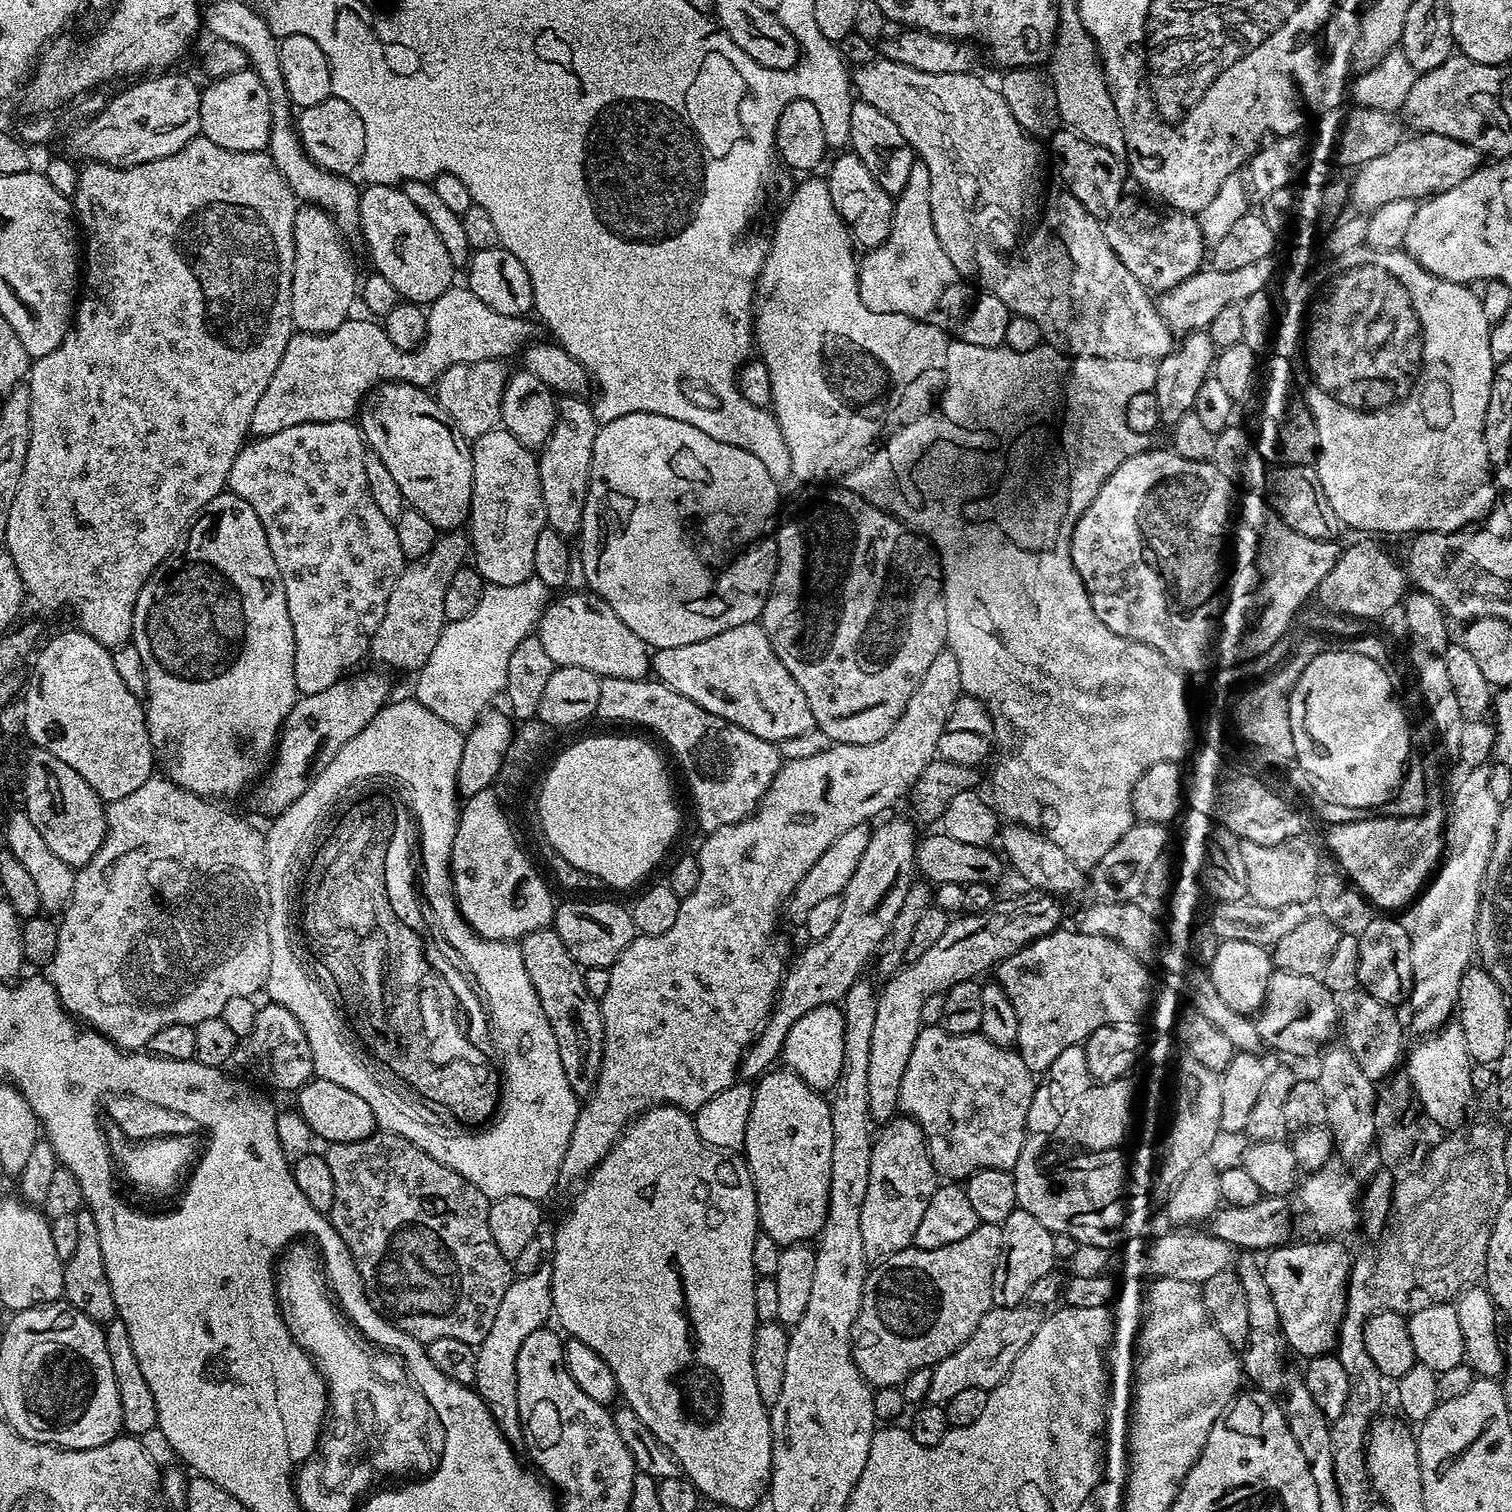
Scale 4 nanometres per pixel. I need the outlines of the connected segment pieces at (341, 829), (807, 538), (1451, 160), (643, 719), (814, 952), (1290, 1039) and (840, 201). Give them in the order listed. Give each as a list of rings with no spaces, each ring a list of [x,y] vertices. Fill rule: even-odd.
[[[409,698],[409,700],[396,700],[396,701],[395,701],[395,700],[396,700],[396,699],[393,699],[393,700],[392,700],[392,701],[391,701],[391,702],[389,702],[389,703],[387,703],[387,704],[385,704],[385,706],[384,706],[384,708],[383,708],[383,709],[382,709],[382,710],[378,710],[378,714],[374,714],[374,718],[370,718],[370,722],[369,722],[369,723],[368,723],[368,725],[367,725],[367,726],[366,726],[366,730],[362,730],[362,734],[354,734],[354,738],[350,738],[350,742],[346,742],[346,746],[342,746],[342,750],[338,750],[338,754],[334,754],[334,762],[330,762],[330,766],[326,766],[326,767],[325,767],[325,768],[323,768],[323,770],[321,770],[321,772],[319,772],[319,773],[318,773],[318,774],[317,774],[317,775],[316,775],[316,777],[315,777],[315,778],[314,778],[314,779],[313,779],[313,780],[312,780],[312,781],[311,781],[311,782],[310,782],[310,786],[309,786],[309,787],[308,787],[308,789],[307,789],[307,790],[306,790],[306,794],[302,794],[302,798],[298,798],[298,802],[294,802],[294,803],[293,803],[293,804],[292,804],[292,805],[291,805],[291,806],[290,806],[290,807],[288,807],[288,808],[287,808],[287,809],[286,809],[286,811],[284,811],[284,812],[282,812],[282,813],[280,813],[280,815],[279,815],[279,816],[277,816],[277,817],[275,817],[275,819],[273,819],[273,820],[272,820],[272,821],[271,821],[271,824],[272,824],[272,832],[270,832],[270,831],[267,831],[267,832],[266,832],[266,833],[265,833],[265,840],[266,840],[266,842],[267,842],[267,885],[268,885],[268,887],[269,887],[269,895],[270,895],[270,919],[269,919],[269,921],[268,921],[268,923],[267,923],[267,925],[268,925],[268,927],[269,927],[269,937],[270,937],[270,958],[271,958],[271,962],[270,962],[270,974],[268,974],[268,975],[267,975],[267,982],[266,982],[266,984],[265,984],[265,991],[266,991],[266,996],[267,996],[267,999],[268,999],[268,1000],[269,1000],[269,1001],[271,1001],[271,1003],[274,1003],[274,1004],[277,1004],[277,1005],[278,1005],[278,1006],[282,1006],[282,1007],[285,1007],[285,1008],[286,1008],[286,1010],[288,1010],[288,1011],[290,1011],[290,1013],[292,1013],[292,1014],[294,1014],[294,1018],[296,1018],[296,1019],[297,1019],[297,1020],[298,1020],[298,1022],[300,1022],[300,1023],[301,1023],[301,1026],[302,1026],[302,1030],[304,1030],[304,1031],[305,1031],[305,1034],[306,1034],[306,1039],[307,1039],[307,1041],[308,1041],[308,1043],[309,1043],[309,1044],[310,1044],[310,1054],[312,1054],[312,1055],[313,1055],[313,1070],[314,1070],[314,1073],[315,1073],[315,1075],[316,1075],[316,1076],[317,1076],[317,1077],[319,1077],[319,1079],[321,1079],[321,1080],[325,1080],[325,1081],[326,1081],[326,1082],[335,1082],[335,1083],[336,1083],[336,1084],[337,1084],[337,1085],[338,1085],[338,1086],[343,1086],[343,1087],[344,1087],[344,1088],[345,1088],[345,1090],[351,1090],[351,1091],[352,1091],[352,1092],[353,1092],[353,1093],[354,1093],[354,1094],[358,1094],[358,1098],[363,1098],[363,1100],[364,1100],[364,1101],[366,1101],[366,1103],[367,1103],[367,1104],[369,1104],[369,1105],[370,1105],[370,1110],[374,1110],[374,1118],[375,1118],[375,1119],[376,1119],[376,1126],[377,1126],[377,1129],[379,1129],[379,1131],[382,1131],[382,1132],[389,1132],[389,1133],[390,1133],[390,1134],[398,1134],[398,1135],[399,1135],[399,1136],[401,1136],[401,1137],[402,1137],[402,1138],[406,1138],[406,1139],[407,1139],[407,1140],[409,1140],[409,1141],[410,1141],[410,1142],[414,1142],[414,1146],[418,1146],[418,1150],[422,1150],[422,1151],[423,1151],[423,1152],[425,1152],[425,1153],[426,1153],[426,1154],[430,1154],[430,1158],[434,1158],[434,1162],[442,1162],[442,1166],[450,1166],[450,1170],[454,1170],[454,1171],[455,1171],[455,1172],[457,1172],[457,1173],[458,1173],[458,1174],[462,1174],[462,1178],[466,1178],[466,1182],[474,1182],[474,1186],[478,1186],[478,1190],[482,1190],[482,1194],[486,1194],[486,1195],[487,1195],[487,1196],[488,1196],[488,1198],[489,1198],[489,1201],[493,1201],[493,1200],[497,1200],[497,1199],[498,1199],[498,1198],[510,1198],[510,1194],[519,1194],[519,1196],[520,1196],[520,1197],[522,1197],[522,1198],[530,1198],[530,1199],[531,1199],[531,1200],[538,1200],[538,1201],[541,1201],[541,1202],[544,1202],[544,1201],[547,1201],[547,1200],[546,1200],[546,1198],[547,1198],[547,1196],[548,1196],[548,1195],[550,1195],[550,1194],[551,1194],[551,1192],[552,1192],[552,1191],[554,1191],[554,1190],[555,1190],[555,1188],[558,1188],[558,1181],[559,1181],[559,1179],[560,1179],[560,1167],[561,1167],[561,1166],[562,1166],[562,1158],[563,1158],[563,1157],[564,1157],[564,1155],[565,1155],[565,1154],[566,1154],[566,1146],[570,1146],[570,1138],[571,1138],[571,1137],[572,1137],[572,1135],[573,1135],[573,1134],[574,1134],[574,1122],[575,1122],[575,1121],[576,1121],[576,1119],[577,1119],[577,1118],[578,1118],[578,1114],[579,1114],[579,1113],[580,1113],[580,1105],[581,1105],[581,1101],[580,1101],[580,1100],[579,1100],[579,1099],[578,1099],[578,1097],[576,1097],[576,1095],[575,1095],[575,1094],[574,1094],[574,1090],[573,1090],[573,1089],[572,1089],[572,1087],[571,1087],[571,1086],[570,1086],[570,1082],[566,1082],[566,1070],[562,1070],[562,1058],[558,1058],[558,1042],[554,1042],[554,1030],[550,1030],[550,1022],[546,1022],[546,1014],[542,1014],[542,1002],[538,1002],[538,994],[537,994],[537,993],[536,993],[536,991],[535,991],[535,990],[534,990],[534,982],[530,982],[530,974],[526,974],[526,962],[522,962],[522,950],[521,950],[521,949],[520,949],[520,946],[519,946],[519,943],[516,943],[516,942],[513,942],[513,941],[510,941],[510,940],[491,940],[491,939],[490,939],[490,938],[482,938],[482,937],[481,937],[481,936],[480,936],[480,935],[478,935],[478,933],[476,933],[476,931],[474,931],[474,930],[473,930],[473,929],[472,929],[472,928],[471,928],[471,927],[470,927],[470,926],[469,926],[469,925],[468,925],[468,923],[467,923],[467,922],[465,922],[465,921],[464,921],[464,918],[463,918],[463,916],[462,916],[462,914],[461,914],[461,913],[460,913],[460,911],[459,911],[459,909],[457,909],[457,908],[456,908],[456,895],[454,895],[454,894],[453,894],[453,893],[452,893],[452,847],[453,847],[453,846],[454,846],[454,834],[455,834],[455,833],[456,833],[456,827],[457,827],[457,826],[458,826],[458,822],[459,822],[459,821],[460,821],[460,809],[461,809],[461,805],[460,805],[460,804],[459,804],[459,803],[458,803],[458,793],[457,793],[457,788],[456,788],[456,775],[457,775],[457,774],[458,774],[458,764],[459,764],[459,763],[460,763],[460,761],[461,761],[461,757],[462,757],[462,750],[463,750],[463,744],[464,744],[464,739],[465,739],[465,733],[464,733],[464,732],[463,732],[463,731],[461,731],[461,729],[459,729],[459,728],[455,728],[455,727],[454,727],[454,726],[452,726],[452,725],[450,725],[450,724],[449,724],[449,723],[448,723],[448,722],[444,722],[444,721],[443,721],[443,720],[442,720],[442,718],[438,718],[438,715],[437,715],[437,714],[434,714],[434,712],[431,712],[431,711],[430,711],[430,710],[428,710],[428,709],[427,709],[427,708],[426,708],[426,706],[424,706],[424,705],[422,705],[422,704],[420,704],[420,703],[419,703],[419,701],[417,701],[417,700],[416,700],[416,699],[415,699],[415,698]],[[382,904],[388,904],[388,905],[389,905],[389,906],[391,906],[391,908],[394,908],[394,909],[397,909],[397,910],[403,910],[403,908],[421,908],[421,911],[420,911],[420,912],[419,912],[419,914],[418,914],[418,916],[419,916],[419,918],[420,918],[420,920],[421,920],[421,924],[419,924],[419,923],[415,923],[415,924],[414,924],[414,925],[413,925],[413,927],[412,927],[412,928],[413,928],[413,930],[414,930],[414,942],[410,942],[410,944],[408,944],[408,946],[410,946],[410,948],[412,948],[412,952],[414,952],[414,954],[408,954],[408,956],[392,956],[392,950],[386,950],[386,948],[382,948],[382,936],[384,936],[384,934],[382,934],[382,932],[378,932],[378,930],[374,930],[374,928],[376,928],[376,926],[378,926],[378,924],[382,924]],[[470,960],[472,960],[472,962],[474,962],[474,964],[476,964],[476,970],[478,970],[478,974],[470,974],[470,973],[469,973],[469,972],[468,972],[468,971],[469,971],[469,970],[470,970],[470,966],[469,966],[469,964],[468,964],[468,962],[470,962]],[[487,1044],[496,1044],[496,1052],[497,1052],[497,1054],[498,1054],[498,1055],[500,1055],[500,1064],[501,1064],[501,1066],[502,1066],[502,1067],[504,1067],[504,1077],[502,1077],[502,1078],[501,1078],[501,1080],[500,1080],[500,1076],[499,1076],[499,1074],[498,1074],[498,1073],[496,1073],[496,1064],[495,1064],[495,1062],[494,1062],[494,1061],[492,1061],[492,1060],[491,1060],[491,1058],[490,1058],[490,1057],[488,1057],[488,1056],[487,1056],[487,1054],[486,1054],[486,1053],[484,1053],[484,1047],[486,1047],[486,1046],[487,1046]],[[499,1080],[500,1080],[500,1094],[501,1094],[501,1096],[502,1096],[502,1097],[504,1097],[504,1101],[502,1101],[502,1102],[501,1102],[501,1104],[500,1104],[500,1113],[498,1113],[498,1114],[497,1114],[497,1116],[496,1116],[496,1121],[494,1121],[494,1122],[493,1122],[493,1124],[492,1124],[492,1125],[490,1125],[490,1126],[489,1126],[489,1128],[488,1128],[488,1132],[472,1132],[472,1131],[474,1131],[474,1130],[475,1130],[475,1128],[480,1128],[480,1127],[482,1127],[482,1126],[483,1126],[483,1124],[484,1124],[484,1120],[486,1120],[486,1119],[488,1119],[488,1118],[489,1118],[489,1117],[490,1117],[490,1116],[491,1116],[491,1115],[492,1115],[492,1114],[493,1114],[493,1113],[494,1113],[494,1112],[495,1112],[495,1110],[496,1110],[496,1102],[497,1102],[497,1100],[498,1100],[498,1094],[497,1094],[497,1090],[498,1090],[498,1086],[497,1086],[497,1084],[496,1084],[496,1083],[498,1083],[498,1082],[499,1082]]]
[[[808,486],[792,501],[785,503],[778,527],[774,532],[776,542],[776,573],[770,594],[766,598],[766,606],[762,610],[759,623],[764,626],[766,638],[770,638],[770,646],[774,646],[774,654],[790,670],[790,678],[798,682],[802,694],[806,694],[806,703],[810,705],[810,714],[814,714],[816,727],[827,736],[832,744],[869,744],[878,742],[878,738],[886,738],[890,730],[894,730],[894,722],[902,718],[902,710],[906,710],[906,702],[910,702],[910,694],[922,682],[922,674],[934,663],[934,658],[945,651],[948,643],[946,630],[946,602],[944,601],[944,585],[940,570],[940,557],[936,555],[931,544],[919,532],[913,530],[903,520],[884,512],[878,506],[863,500],[845,488],[835,486]]]
[[[1433,132],[1412,134],[1400,140],[1394,150],[1386,150],[1386,154],[1378,154],[1378,158],[1370,158],[1370,162],[1355,169],[1356,177],[1350,180],[1350,204],[1357,213],[1371,214],[1376,208],[1399,199],[1419,202],[1466,182],[1480,167],[1482,153],[1474,150],[1474,146],[1466,146],[1466,142],[1454,142],[1454,138]]]
[[[603,677],[598,686],[596,716],[621,720],[624,724],[641,724],[668,743],[677,762],[689,772],[688,784],[692,787],[696,816],[705,833],[752,815],[780,772],[782,759],[773,741],[758,738],[758,734],[750,734],[750,730],[742,730],[742,726],[710,714],[710,710],[702,710],[698,702],[682,698],[682,694],[655,678]]]
[[[896,816],[893,820],[888,820],[885,824],[877,823],[872,828],[872,837],[862,854],[862,862],[858,862],[858,870],[854,870],[840,897],[842,914],[838,914],[834,930],[830,930],[826,938],[811,941],[807,945],[809,948],[793,964],[791,961],[787,965],[784,981],[780,983],[780,992],[776,995],[776,1004],[740,1060],[738,1076],[741,1081],[755,1081],[769,1071],[775,1065],[772,1063],[781,1059],[784,1039],[790,1026],[794,1026],[794,1022],[798,1022],[802,1014],[818,1006],[839,1005],[850,986],[861,979],[863,972],[860,971],[867,964],[869,967],[870,961],[875,957],[876,947],[880,945],[882,938],[886,938],[894,917],[906,898],[906,890],[910,890],[914,883],[912,874],[914,875],[917,867],[918,835],[916,836],[917,825],[911,819],[908,820]]]
[[[1276,970],[1273,971],[1270,982],[1268,983],[1268,997],[1264,999],[1264,1005],[1260,1008],[1260,1011],[1255,1013],[1254,1019],[1256,1021],[1256,1033],[1260,1035],[1261,1045],[1267,1046],[1268,1044],[1272,1048],[1277,1048],[1280,1052],[1289,1052],[1292,1056],[1312,1056],[1315,1057],[1317,1053],[1321,1051],[1325,1046],[1333,1043],[1334,1037],[1337,1035],[1338,1025],[1340,1022],[1340,1006],[1338,1003],[1338,997],[1336,993],[1332,992],[1325,986],[1323,979],[1320,976],[1307,976],[1306,974],[1290,974],[1290,970]]]
[[[845,150],[832,165],[830,164],[827,165],[829,168],[826,173],[830,202],[834,202],[834,210],[838,210],[853,241],[864,250],[882,246],[882,242],[890,238],[894,197],[886,190],[882,190],[878,182],[874,182],[874,174],[866,170],[862,158],[858,158],[855,152]]]

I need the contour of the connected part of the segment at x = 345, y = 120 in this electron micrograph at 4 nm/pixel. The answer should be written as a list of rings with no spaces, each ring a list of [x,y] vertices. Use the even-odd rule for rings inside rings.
[[[331,95],[326,98],[326,102],[318,102],[318,106],[299,109],[294,123],[304,153],[320,168],[339,176],[348,176],[359,169],[362,154],[366,150],[366,130],[354,106]]]

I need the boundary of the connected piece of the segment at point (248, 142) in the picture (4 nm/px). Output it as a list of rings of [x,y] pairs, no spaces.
[[[245,70],[238,74],[226,74],[226,78],[211,81],[200,93],[200,135],[210,138],[214,146],[222,146],[222,150],[235,152],[262,152],[268,147],[272,115],[270,114],[270,94],[266,94],[266,86],[256,72]]]

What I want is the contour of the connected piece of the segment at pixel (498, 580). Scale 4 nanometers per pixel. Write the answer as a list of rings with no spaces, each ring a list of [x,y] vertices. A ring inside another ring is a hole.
[[[498,426],[477,440],[471,441],[472,450],[472,510],[468,514],[467,527],[470,531],[470,552],[476,561],[476,572],[489,585],[515,586],[526,582],[534,576],[534,545],[538,542],[538,534],[546,527],[546,510],[542,502],[542,486],[540,485],[540,466],[537,457],[529,449]]]

